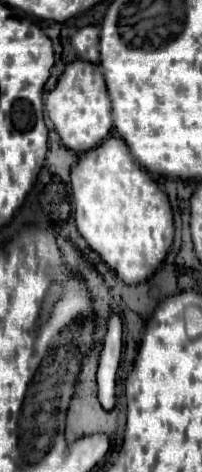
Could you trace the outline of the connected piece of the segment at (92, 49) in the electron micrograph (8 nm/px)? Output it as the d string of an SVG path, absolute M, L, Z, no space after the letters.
M83 27L71 37L71 45L81 61L99 63L99 29Z

